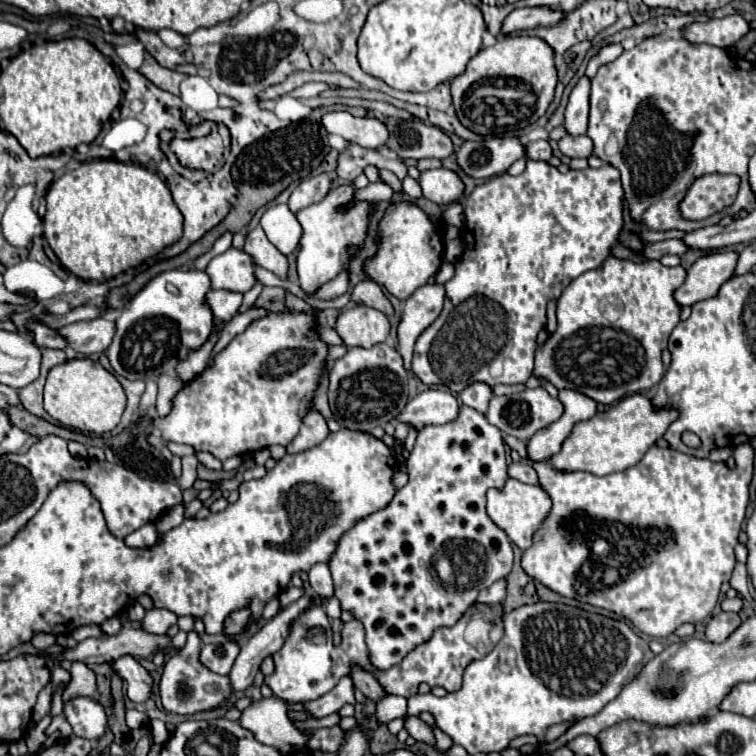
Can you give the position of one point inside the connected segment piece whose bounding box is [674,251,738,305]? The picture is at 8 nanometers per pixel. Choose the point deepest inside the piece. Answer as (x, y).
(709, 273)

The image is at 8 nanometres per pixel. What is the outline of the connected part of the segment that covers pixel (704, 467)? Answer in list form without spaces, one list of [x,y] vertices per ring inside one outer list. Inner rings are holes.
[[[504,437],[504,441],[538,471],[540,485],[554,503],[550,517],[544,521],[542,529],[534,535],[534,545],[526,549],[522,555],[522,567],[534,581],[540,581],[542,585],[550,587],[552,591],[564,597],[572,597],[582,603],[614,611],[630,619],[642,633],[650,637],[668,637],[682,623],[698,623],[712,615],[714,607],[718,605],[720,587],[724,581],[730,581],[736,565],[734,547],[738,543],[738,535],[746,517],[746,505],[750,499],[750,481],[754,475],[754,449],[750,443],[742,443],[736,447],[734,469],[730,469],[724,461],[714,463],[710,459],[698,459],[686,453],[678,453],[670,447],[650,447],[638,465],[626,471],[598,477],[586,471],[560,471],[550,463],[532,463],[526,457],[526,443],[518,441],[516,437]],[[614,521],[626,527],[670,529],[672,535],[668,537],[664,547],[658,547],[652,555],[644,559],[646,567],[630,571],[616,583],[606,583],[602,575],[604,571],[602,563],[612,553],[610,539],[614,533],[600,533],[600,529],[614,529]],[[590,559],[594,563],[596,573],[594,577],[584,577],[582,567]]]

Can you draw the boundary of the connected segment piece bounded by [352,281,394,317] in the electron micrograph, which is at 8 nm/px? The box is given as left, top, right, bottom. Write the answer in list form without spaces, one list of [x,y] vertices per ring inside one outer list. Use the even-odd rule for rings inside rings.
[[[364,281],[352,289],[352,301],[358,305],[368,305],[382,311],[386,317],[394,315],[394,307],[388,297],[382,293],[380,285],[374,281]]]

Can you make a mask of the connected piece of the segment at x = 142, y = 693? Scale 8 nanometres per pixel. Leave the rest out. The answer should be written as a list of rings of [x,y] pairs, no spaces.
[[[130,655],[120,657],[112,663],[112,669],[128,683],[128,699],[132,703],[144,703],[154,695],[154,679],[152,675]]]

